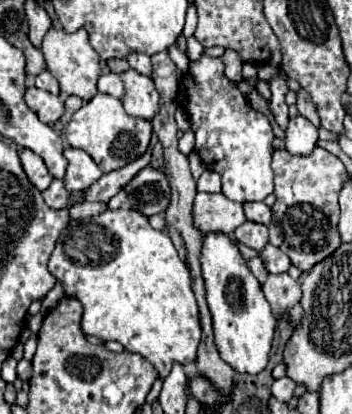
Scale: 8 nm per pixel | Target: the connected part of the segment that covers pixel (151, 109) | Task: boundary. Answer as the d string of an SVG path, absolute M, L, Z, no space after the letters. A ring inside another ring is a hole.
M128 69L126 73L122 73L122 81L124 81L124 89L126 89L126 95L122 99L126 113L132 117L152 121L160 109L158 107L160 95L158 95L152 79Z

